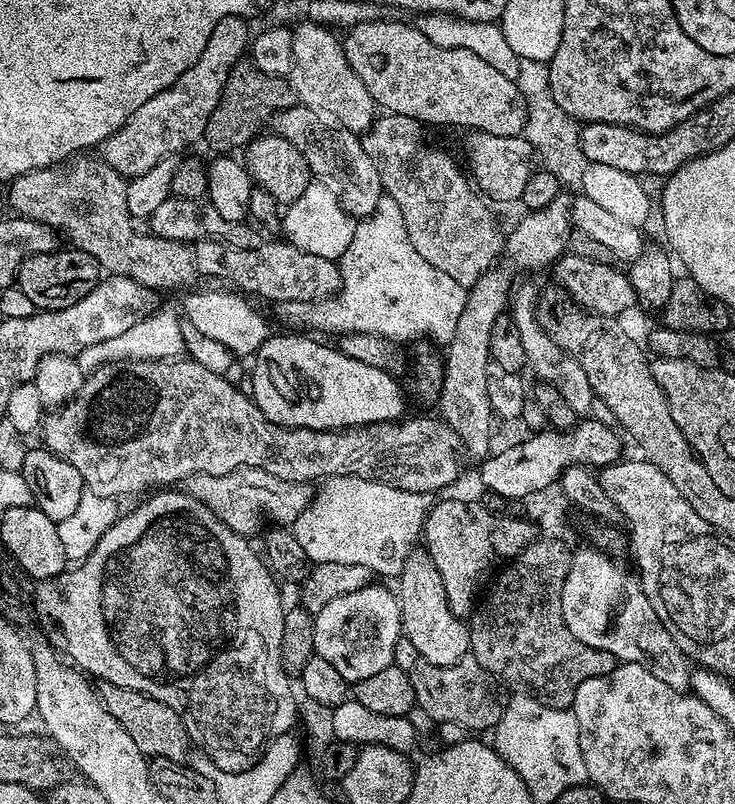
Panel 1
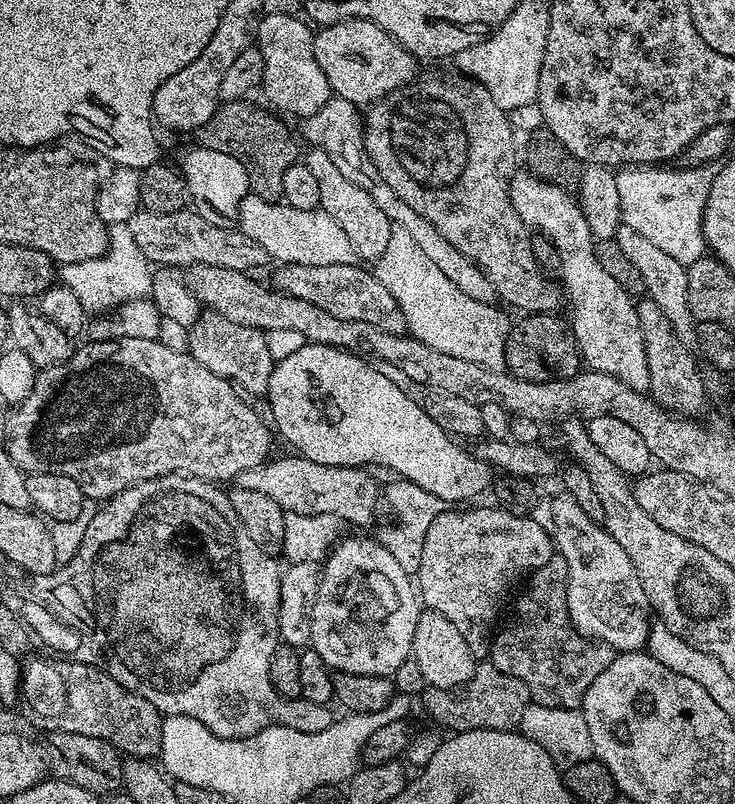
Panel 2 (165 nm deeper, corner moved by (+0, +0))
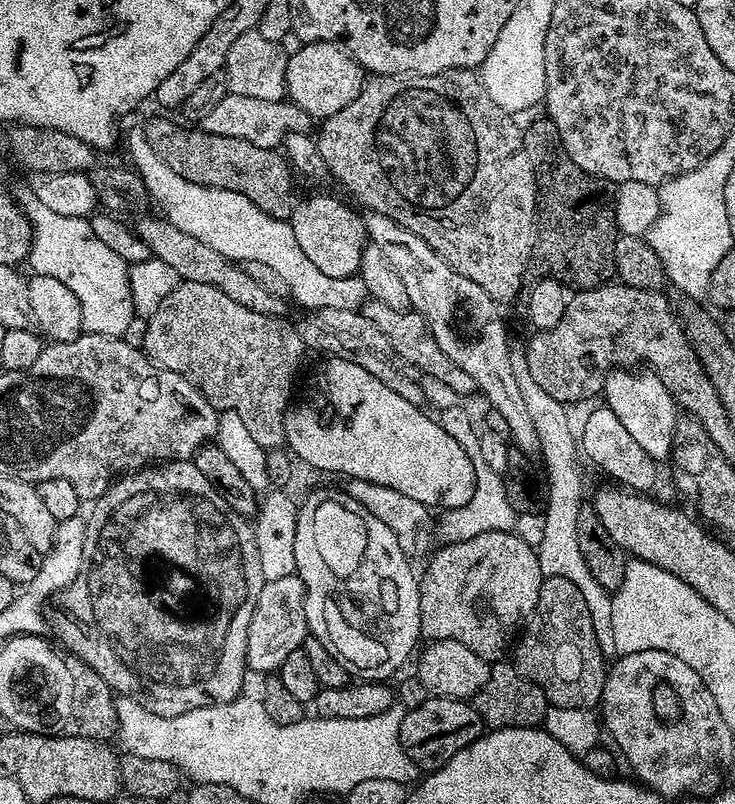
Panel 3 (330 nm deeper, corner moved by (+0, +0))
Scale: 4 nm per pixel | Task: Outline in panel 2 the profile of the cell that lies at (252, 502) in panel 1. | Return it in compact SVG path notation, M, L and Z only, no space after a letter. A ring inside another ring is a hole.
M288 454L281 460L275 458L256 468L238 474L235 487L258 490L278 502L285 513L293 512L303 516L326 516L337 521L349 520L352 524L368 524L376 516L376 507L382 504L382 488L376 485L367 467L322 466L310 462L299 454Z

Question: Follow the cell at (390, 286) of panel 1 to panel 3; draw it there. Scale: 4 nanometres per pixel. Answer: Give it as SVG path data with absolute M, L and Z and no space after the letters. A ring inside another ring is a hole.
M523 347L512 348L510 362L514 378L518 382L518 387L522 389L522 398L526 398L526 410L529 411L531 427L536 427L534 440L540 444L539 459L544 460L543 475L546 477L547 488L546 503L542 513L544 525L541 542L536 546L539 568L546 578L562 577L578 586L590 612L599 648L606 658L615 657L617 646L614 643L614 630L611 626L613 610L611 593L598 585L598 580L590 573L578 547L578 510L585 507L586 500L584 500L584 484L580 481L581 457L578 455L578 436L574 428L572 432L572 420L568 417L569 409L554 398L550 398L550 394L546 394L546 390L542 390L542 386L534 382L528 365L528 354Z

